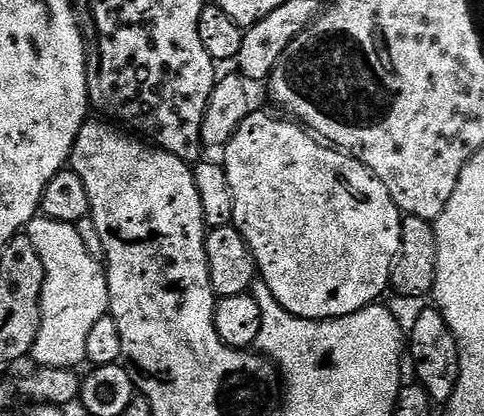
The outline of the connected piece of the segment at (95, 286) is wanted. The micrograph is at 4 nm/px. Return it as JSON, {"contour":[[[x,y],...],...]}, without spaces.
{"contour":[[[38,215],[29,222],[27,235],[31,239],[31,243],[35,243],[35,251],[39,251],[39,259],[43,259],[43,271],[45,272],[45,282],[41,292],[41,326],[39,327],[39,335],[33,344],[32,360],[37,360],[36,364],[43,369],[77,369],[85,361],[87,355],[88,333],[95,328],[95,323],[99,323],[99,319],[103,319],[109,313],[109,281],[105,278],[105,265],[91,259],[86,247],[83,245],[82,237],[79,236],[75,225],[71,223],[59,223],[50,217]]]}

